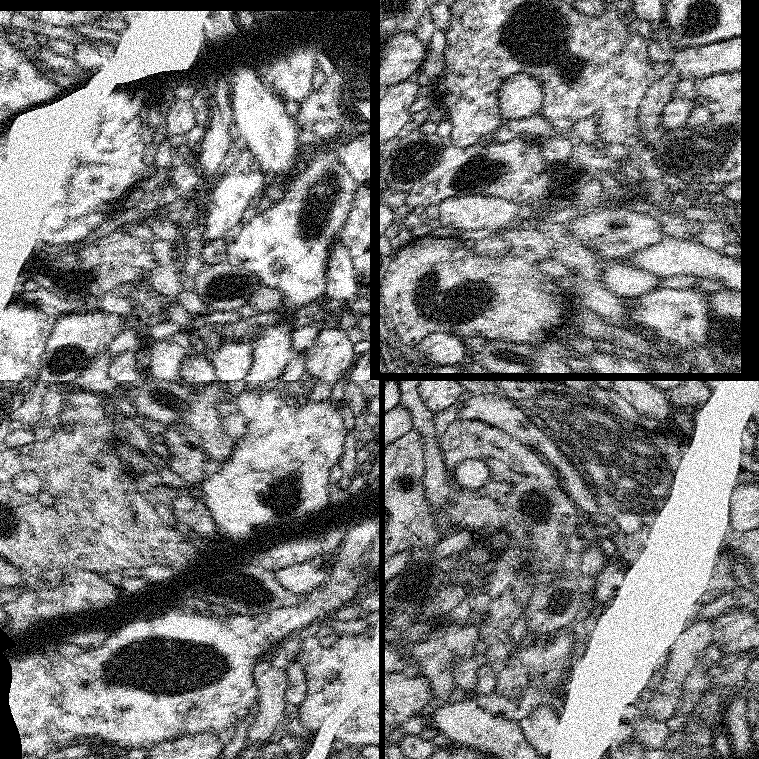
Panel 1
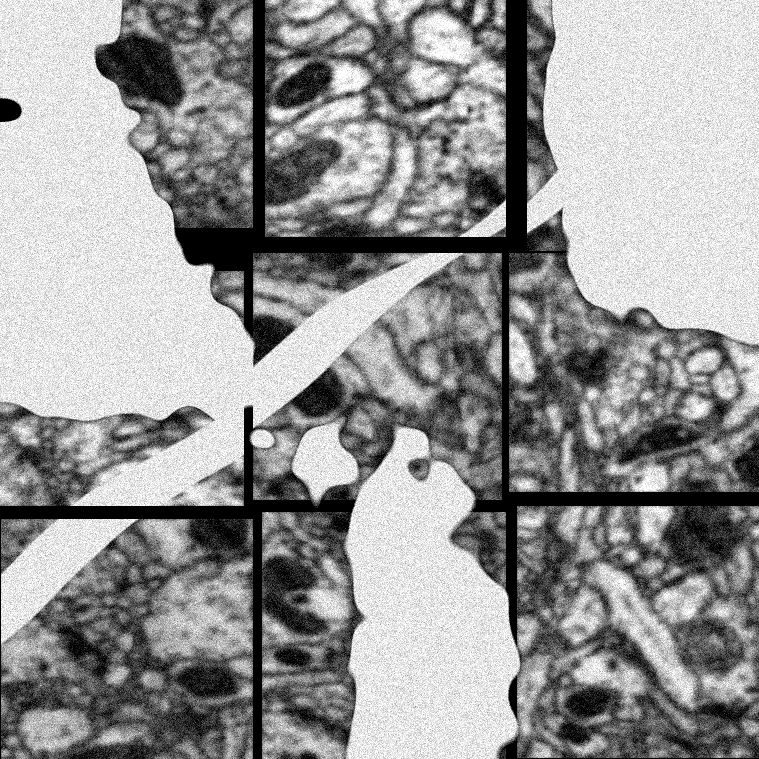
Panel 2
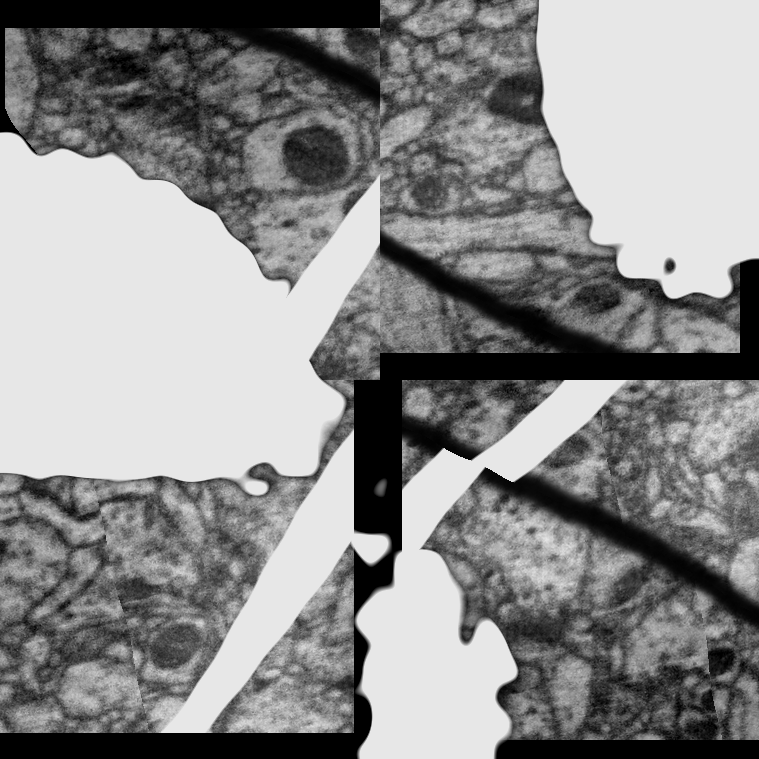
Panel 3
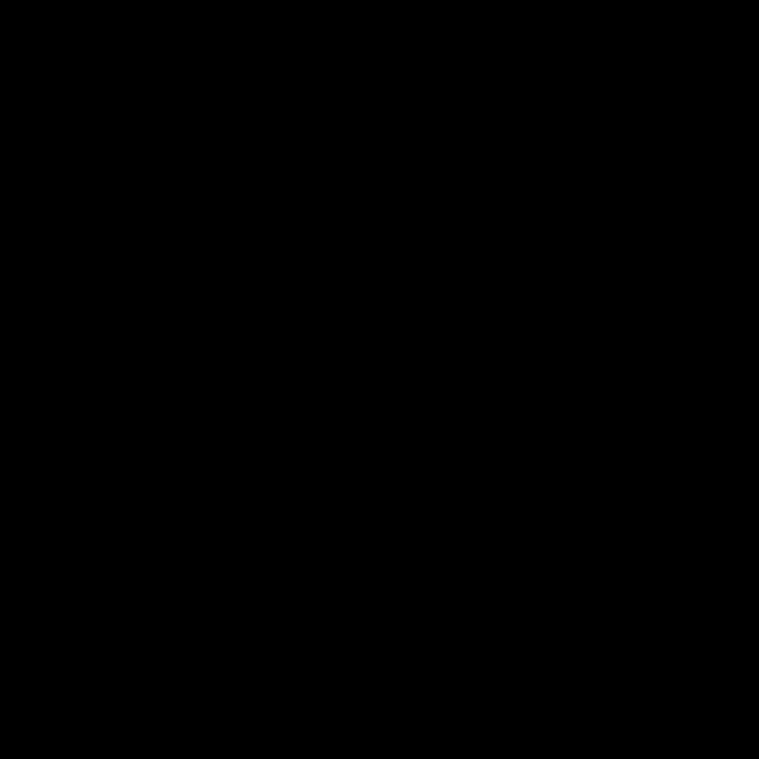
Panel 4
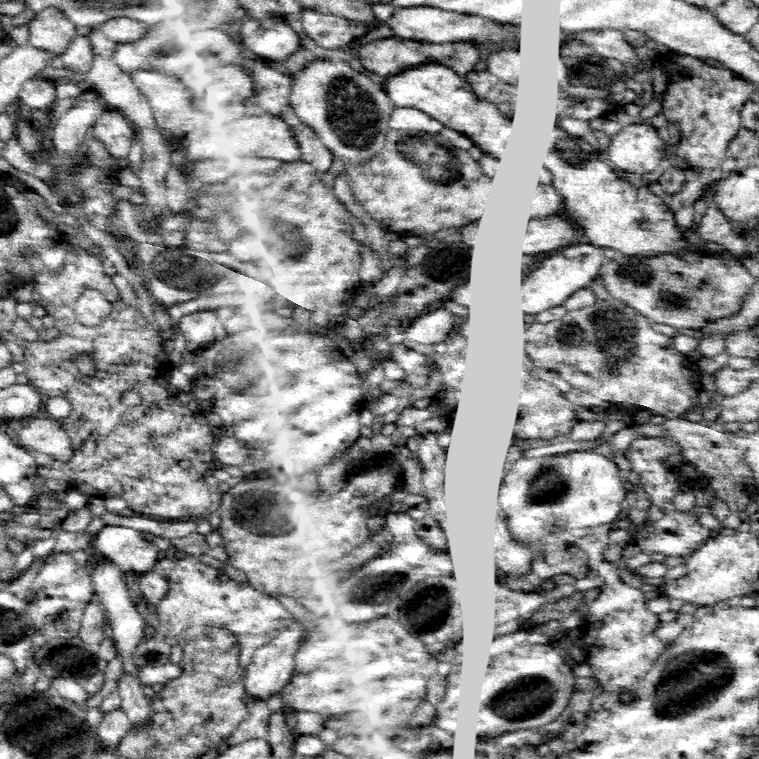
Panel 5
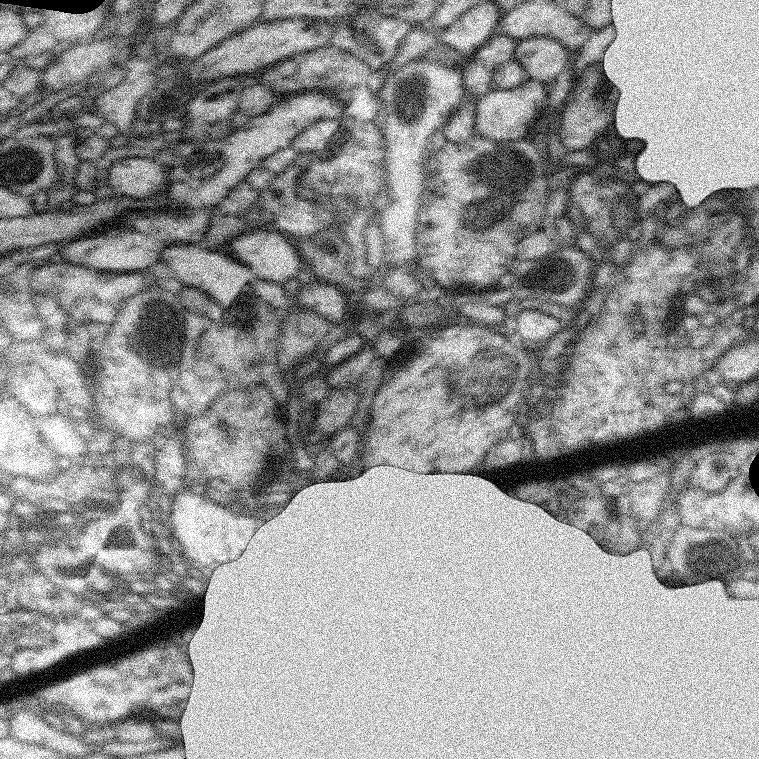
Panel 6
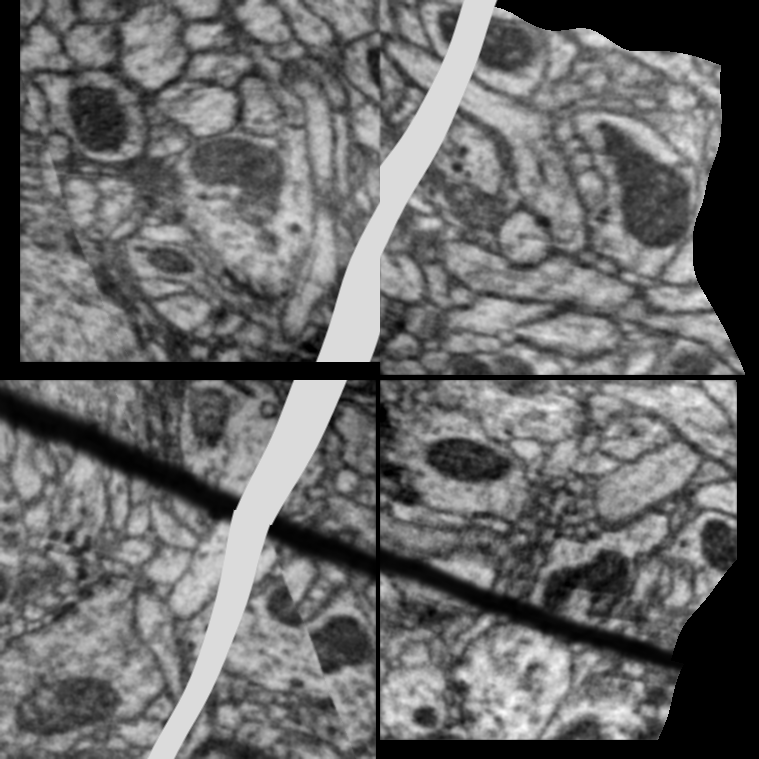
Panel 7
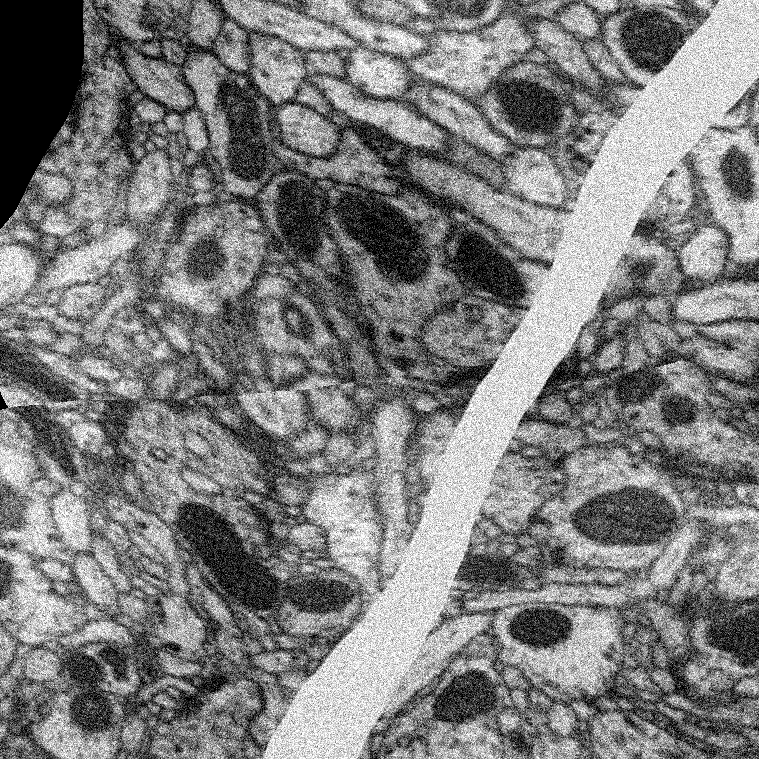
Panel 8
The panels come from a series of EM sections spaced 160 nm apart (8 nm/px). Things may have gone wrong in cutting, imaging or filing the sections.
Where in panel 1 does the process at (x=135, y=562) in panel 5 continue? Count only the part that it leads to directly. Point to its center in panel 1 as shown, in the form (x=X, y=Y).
(x=230, y=200)

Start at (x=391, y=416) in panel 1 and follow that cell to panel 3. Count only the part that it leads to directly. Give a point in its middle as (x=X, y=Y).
(x=3, y=510)

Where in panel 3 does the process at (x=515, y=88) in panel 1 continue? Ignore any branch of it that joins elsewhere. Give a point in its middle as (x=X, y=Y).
(x=548, y=169)

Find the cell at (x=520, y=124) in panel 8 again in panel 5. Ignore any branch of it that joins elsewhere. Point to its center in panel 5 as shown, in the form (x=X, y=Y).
(x=386, y=57)

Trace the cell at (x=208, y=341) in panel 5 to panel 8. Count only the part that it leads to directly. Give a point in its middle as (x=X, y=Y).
(x=276, y=409)

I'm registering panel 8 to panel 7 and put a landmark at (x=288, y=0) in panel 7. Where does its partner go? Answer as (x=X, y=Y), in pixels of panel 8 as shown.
(x=393, y=52)

